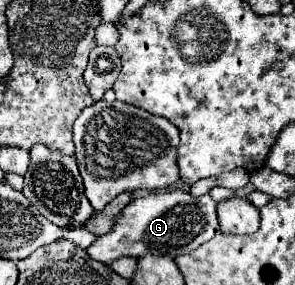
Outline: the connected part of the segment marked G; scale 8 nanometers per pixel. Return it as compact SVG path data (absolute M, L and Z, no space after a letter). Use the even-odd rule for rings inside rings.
M173 189L173 191L165 191L165 193L149 193L145 197L137 197L133 199L117 217L115 223L111 225L111 231L97 237L95 243L87 249L87 255L95 261L101 261L105 265L117 261L117 257L145 257L147 253L151 255L167 255L167 257L177 257L177 255L187 255L193 249L197 249L201 243L209 241L215 233L219 233L219 223L217 223L217 215L215 215L215 201L209 195L201 195L201 197L193 197L191 193L185 193L181 189Z

